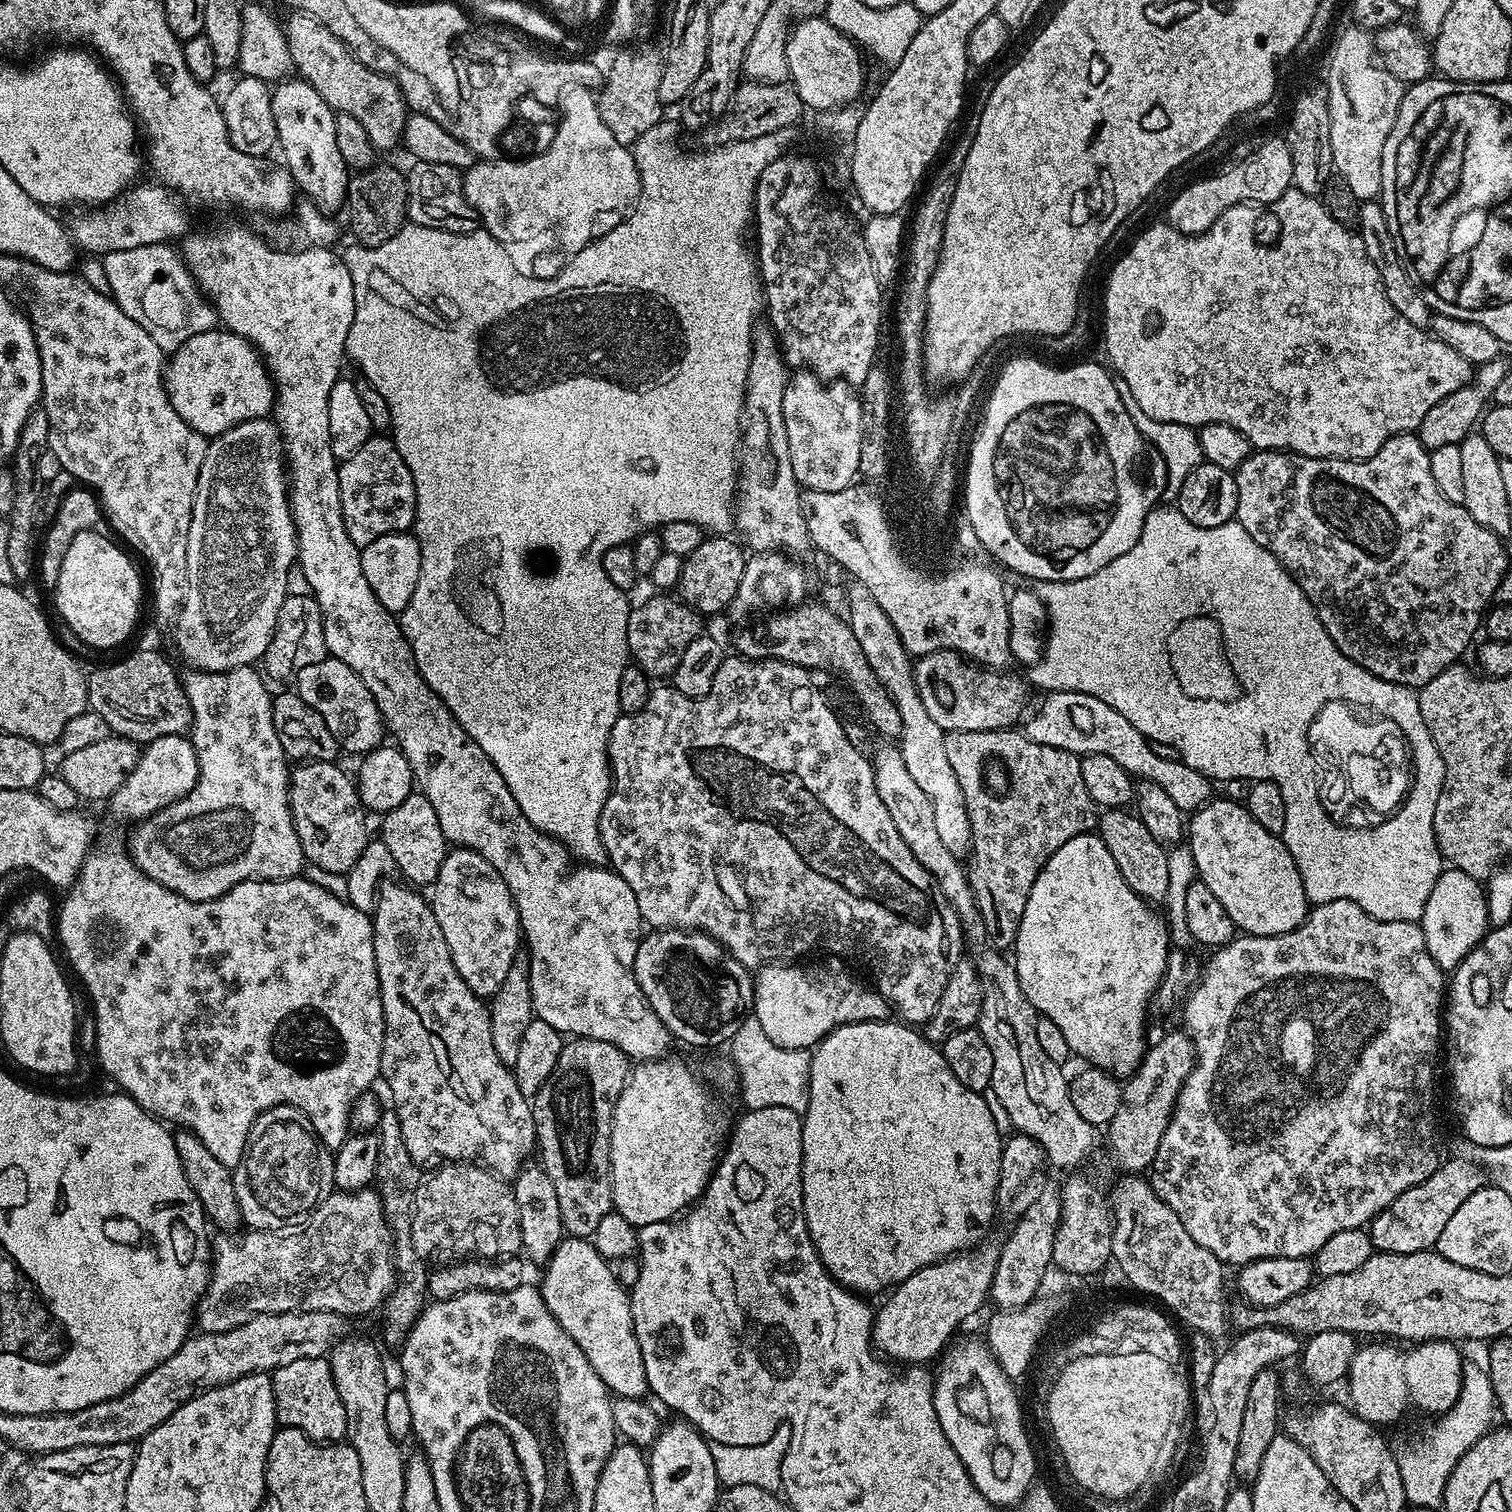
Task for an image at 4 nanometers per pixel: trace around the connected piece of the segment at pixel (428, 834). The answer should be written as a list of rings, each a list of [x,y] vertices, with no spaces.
[[[413,791],[394,810],[383,813],[384,833],[382,839],[386,850],[390,850],[390,858],[395,871],[401,872],[403,879],[409,885],[432,886],[442,869],[444,857],[450,851],[450,845],[442,834],[442,826],[438,826],[438,814],[434,814],[434,806],[430,806],[430,798],[426,798],[420,791]]]

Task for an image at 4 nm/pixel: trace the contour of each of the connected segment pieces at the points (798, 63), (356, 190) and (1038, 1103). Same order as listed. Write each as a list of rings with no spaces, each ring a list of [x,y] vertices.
[[[823,15],[810,16],[801,20],[788,33],[788,41],[784,44],[784,64],[790,75],[790,82],[798,90],[798,98],[802,98],[805,109],[835,110],[857,103],[860,91],[864,88],[865,53],[856,41],[842,34]]]
[[[376,162],[364,171],[357,171],[348,181],[346,213],[355,239],[367,248],[378,246],[404,227],[408,215],[408,182],[403,171]]]
[[[988,947],[977,954],[974,967],[982,990],[982,1010],[978,1027],[982,1038],[986,1038],[986,1043],[990,1046],[991,1056],[994,1057],[994,1074],[990,1090],[994,1094],[998,1094],[998,1102],[1002,1102],[1006,1114],[1010,1114],[1013,1129],[1019,1135],[1029,1136],[1040,1143],[1040,1148],[1049,1165],[1053,1164],[1056,1168],[1072,1168],[1068,1170],[1079,1169],[1076,1167],[1086,1163],[1088,1155],[1099,1144],[1101,1147],[1101,1133],[1099,1136],[1096,1133],[1099,1132],[1097,1125],[1086,1122],[1086,1118],[1082,1118],[1082,1114],[1078,1114],[1074,1102],[1070,1102],[1069,1077],[1064,1076],[1065,1069],[1059,1064],[1050,1062],[1049,1056],[1042,1051],[1036,1030],[1038,1013],[1035,1006],[1026,998],[1026,994],[1022,994],[1022,986],[1018,982],[1015,963],[1011,959],[1003,960],[1000,957],[1003,955],[995,947]]]

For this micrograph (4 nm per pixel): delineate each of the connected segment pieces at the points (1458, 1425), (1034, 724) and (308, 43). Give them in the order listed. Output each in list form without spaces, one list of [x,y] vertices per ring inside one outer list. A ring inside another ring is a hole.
[[[1470,1358],[1464,1360],[1464,1379],[1460,1381],[1460,1393],[1454,1406],[1439,1417],[1440,1420],[1432,1428],[1432,1433],[1425,1440],[1417,1442],[1413,1448],[1399,1453],[1402,1486],[1408,1504],[1417,1504],[1420,1508],[1439,1509],[1444,1502],[1446,1482],[1454,1470],[1454,1466],[1481,1439],[1484,1433],[1493,1427],[1493,1416],[1497,1413],[1496,1395],[1487,1371],[1480,1368]]]
[[[1049,692],[1043,698],[1045,700],[1041,702],[1040,709],[1032,717],[1029,715],[1022,724],[1024,735],[1034,742],[1075,752],[1079,757],[1106,754],[1114,758],[1114,762],[1118,762],[1118,766],[1122,766],[1122,770],[1129,772],[1132,777],[1152,780],[1162,786],[1162,790],[1174,798],[1174,806],[1178,806],[1185,814],[1198,811],[1203,804],[1213,799],[1213,781],[1198,770],[1186,766],[1183,760],[1157,750],[1152,741],[1144,737],[1127,718],[1122,718],[1118,710],[1114,710],[1114,706],[1081,692]]]
[[[297,12],[289,16],[284,24],[285,32],[292,64],[299,79],[314,86],[314,90],[318,90],[318,94],[322,94],[322,98],[337,113],[345,112],[359,121],[376,150],[399,145],[410,109],[398,85],[389,76],[381,76],[367,68],[328,27],[313,16]]]

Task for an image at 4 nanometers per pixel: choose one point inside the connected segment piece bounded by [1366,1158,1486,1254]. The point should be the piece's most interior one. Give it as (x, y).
(1413, 1223)

